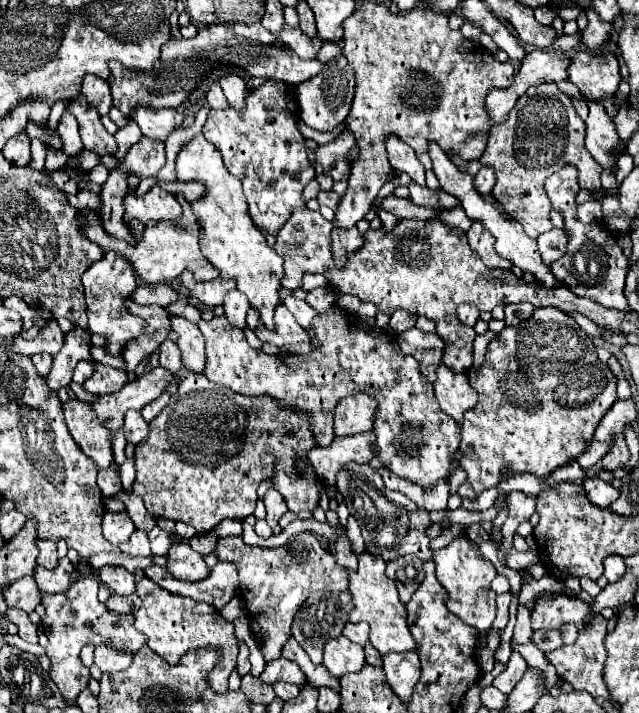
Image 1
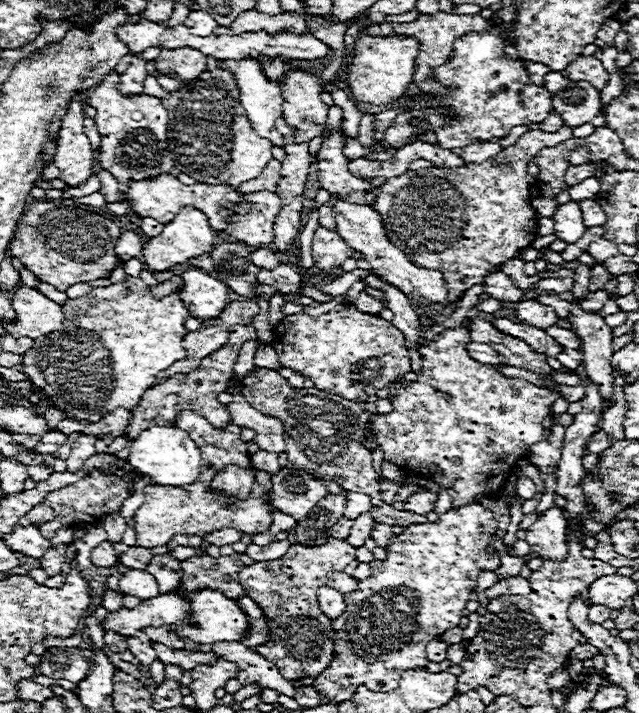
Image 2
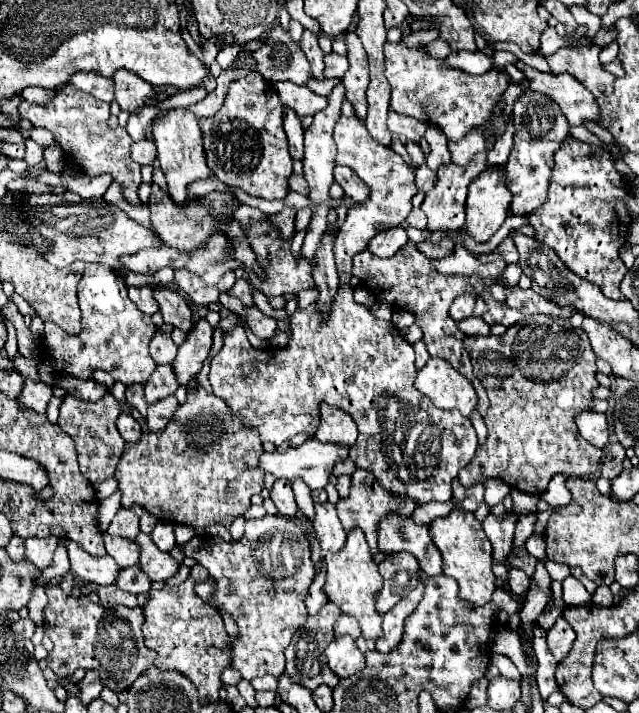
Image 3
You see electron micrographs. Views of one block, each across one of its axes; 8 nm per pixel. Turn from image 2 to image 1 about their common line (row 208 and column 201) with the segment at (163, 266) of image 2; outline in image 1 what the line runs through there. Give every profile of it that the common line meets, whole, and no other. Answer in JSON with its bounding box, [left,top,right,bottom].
[180,182,206,202]

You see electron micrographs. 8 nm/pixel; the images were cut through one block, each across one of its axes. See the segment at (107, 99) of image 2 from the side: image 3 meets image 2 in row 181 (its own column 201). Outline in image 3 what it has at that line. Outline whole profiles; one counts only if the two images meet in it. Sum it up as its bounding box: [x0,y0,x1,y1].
[198,72,292,200]

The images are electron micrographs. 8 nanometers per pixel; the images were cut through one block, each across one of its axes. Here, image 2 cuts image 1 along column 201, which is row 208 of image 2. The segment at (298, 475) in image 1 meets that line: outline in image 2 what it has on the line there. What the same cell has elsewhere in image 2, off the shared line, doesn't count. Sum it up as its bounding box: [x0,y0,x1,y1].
[376,126,573,302]

